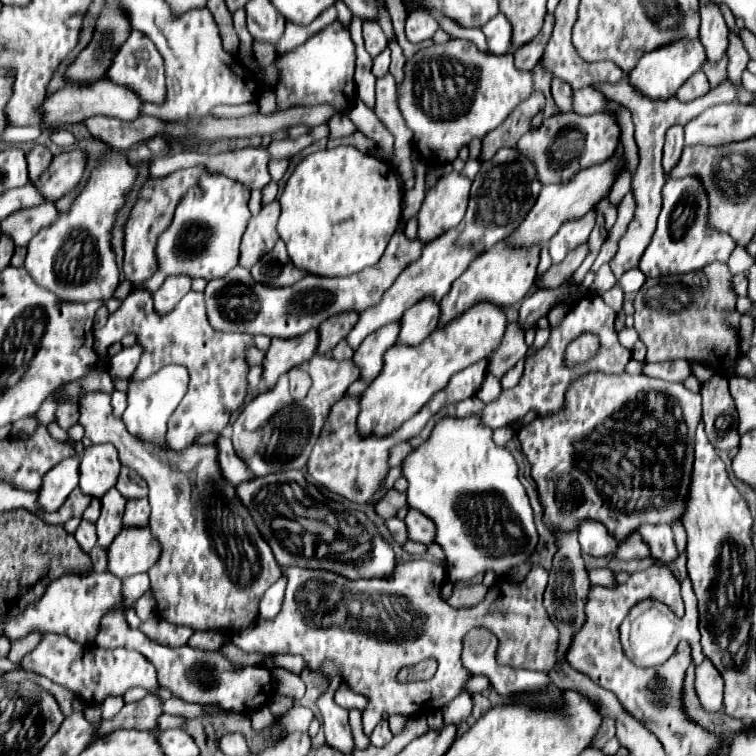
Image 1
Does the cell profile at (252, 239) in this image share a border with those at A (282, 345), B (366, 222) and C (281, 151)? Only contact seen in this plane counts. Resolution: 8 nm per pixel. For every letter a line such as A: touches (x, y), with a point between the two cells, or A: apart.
A: apart
B: touches (278, 219)
C: apart

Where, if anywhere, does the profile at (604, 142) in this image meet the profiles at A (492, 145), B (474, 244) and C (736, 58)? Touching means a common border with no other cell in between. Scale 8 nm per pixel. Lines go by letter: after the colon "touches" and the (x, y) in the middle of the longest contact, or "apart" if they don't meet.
A: touches (522, 135)
B: touches (533, 163)
C: apart

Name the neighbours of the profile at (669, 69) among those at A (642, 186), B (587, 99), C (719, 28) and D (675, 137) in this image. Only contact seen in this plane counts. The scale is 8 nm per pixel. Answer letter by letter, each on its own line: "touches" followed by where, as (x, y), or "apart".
A: touches (645, 94)
B: apart
C: touches (704, 48)
D: apart

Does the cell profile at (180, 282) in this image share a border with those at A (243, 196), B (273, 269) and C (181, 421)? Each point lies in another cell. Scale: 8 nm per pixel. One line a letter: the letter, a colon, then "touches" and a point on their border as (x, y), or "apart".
A: touches (170, 277)
B: apart
C: touches (168, 311)

